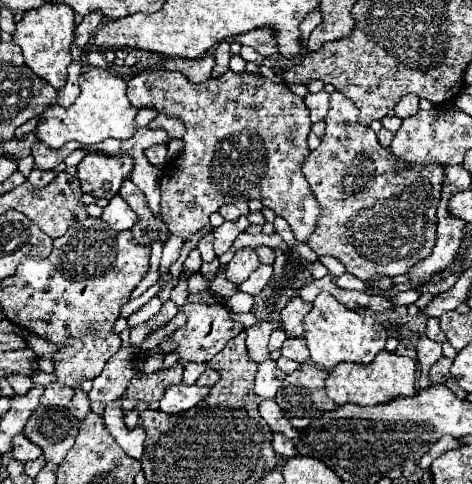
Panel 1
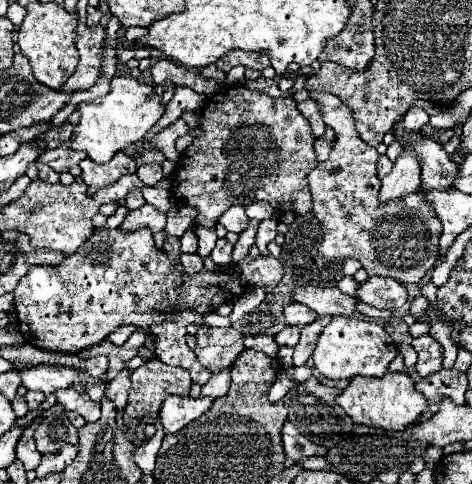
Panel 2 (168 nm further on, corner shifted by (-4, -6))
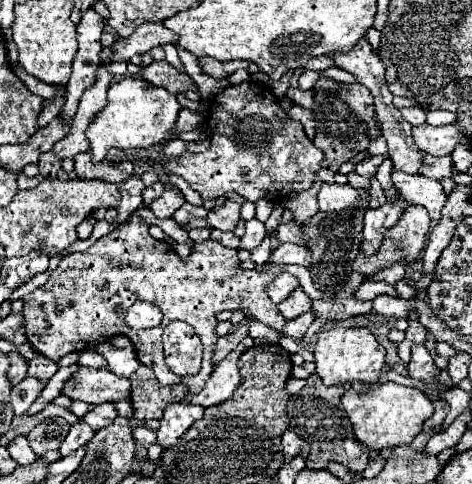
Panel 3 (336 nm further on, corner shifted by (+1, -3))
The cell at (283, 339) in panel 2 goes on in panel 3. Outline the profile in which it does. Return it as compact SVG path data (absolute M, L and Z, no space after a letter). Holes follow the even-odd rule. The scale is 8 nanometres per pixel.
M308 311L300 317L294 317L290 321L286 321L284 325L284 331L282 331L282 337L290 337L290 339L302 339L302 335L306 333L306 329L310 327L310 323L314 321L314 313Z

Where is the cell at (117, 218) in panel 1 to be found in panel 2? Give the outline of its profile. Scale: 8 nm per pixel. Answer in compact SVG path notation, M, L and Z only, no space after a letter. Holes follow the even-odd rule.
M145 204L137 210L131 210L119 228L125 232L133 232L137 228L149 228L151 232L161 232L165 224L167 224L167 216L159 212L155 206Z

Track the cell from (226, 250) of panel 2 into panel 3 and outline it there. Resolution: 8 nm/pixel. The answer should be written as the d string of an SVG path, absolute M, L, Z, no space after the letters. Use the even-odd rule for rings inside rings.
M212 229L210 237L212 237L214 241L218 241L220 245L224 245L224 247L232 247L232 249L238 249L238 241L240 241L240 239L238 239L234 233L224 233L224 231Z

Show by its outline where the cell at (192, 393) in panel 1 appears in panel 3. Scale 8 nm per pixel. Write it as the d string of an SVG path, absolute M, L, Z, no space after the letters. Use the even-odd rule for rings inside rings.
M170 403L164 409L164 415L160 419L160 429L158 429L158 443L162 449L168 449L186 433L186 429L198 421L204 415L204 407L192 405L192 403Z

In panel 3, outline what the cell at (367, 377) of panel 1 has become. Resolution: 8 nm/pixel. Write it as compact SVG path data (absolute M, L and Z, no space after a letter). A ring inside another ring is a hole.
M386 381L366 393L356 393L354 389L348 389L340 401L352 421L356 439L376 451L402 443L408 445L422 431L422 423L434 413L430 399L420 389L398 385L392 381Z

